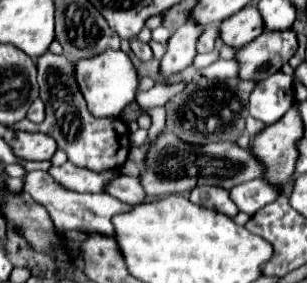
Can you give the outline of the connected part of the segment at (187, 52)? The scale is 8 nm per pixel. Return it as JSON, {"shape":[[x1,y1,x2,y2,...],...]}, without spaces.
{"shape":[[187,22,185,26,181,26,169,38,167,54,161,60,161,72,169,76,173,72,179,72,179,70,187,68,197,54,195,44,197,44,201,34,203,34,203,26,197,24,197,22]]}

